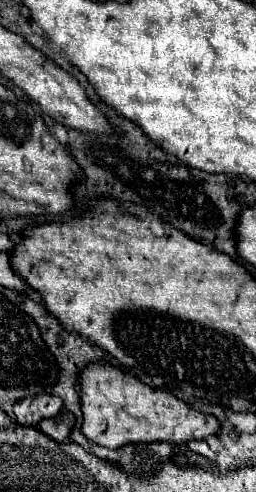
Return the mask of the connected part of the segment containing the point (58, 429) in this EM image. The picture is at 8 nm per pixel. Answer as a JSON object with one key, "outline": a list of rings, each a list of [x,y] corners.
{"outline":[[[62,414],[60,418],[48,418],[48,420],[42,420],[38,424],[38,428],[50,436],[52,440],[58,440],[58,442],[64,442],[66,438],[70,438],[70,432],[72,432],[72,416],[70,414]]]}

